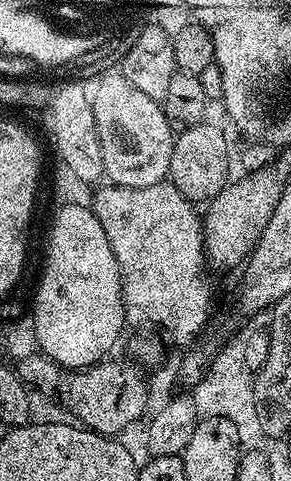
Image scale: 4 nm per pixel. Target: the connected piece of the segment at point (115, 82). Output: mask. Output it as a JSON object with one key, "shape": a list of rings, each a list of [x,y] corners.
{"shape":[[[116,70],[99,82],[98,89],[93,89],[92,99],[105,179],[111,185],[129,188],[147,188],[163,183],[170,175],[176,135],[165,117],[163,105],[138,90]]]}

